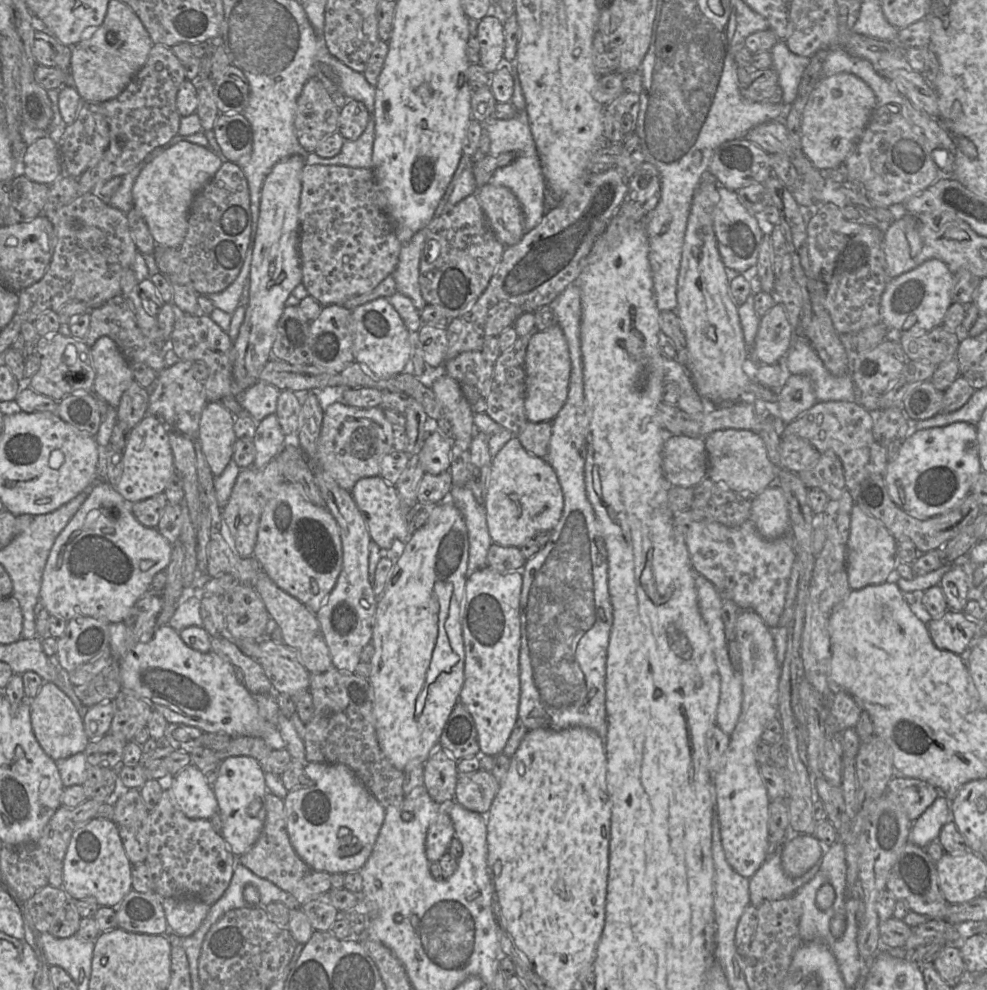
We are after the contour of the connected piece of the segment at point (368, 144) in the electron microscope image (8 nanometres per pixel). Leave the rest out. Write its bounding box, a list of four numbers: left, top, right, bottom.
[304,115,374,168]

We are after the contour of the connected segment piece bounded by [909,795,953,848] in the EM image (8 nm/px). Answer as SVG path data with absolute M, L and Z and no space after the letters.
M939 795L913 822L909 841L925 848L931 841L938 840L942 827L949 821L953 821L951 802L945 795Z

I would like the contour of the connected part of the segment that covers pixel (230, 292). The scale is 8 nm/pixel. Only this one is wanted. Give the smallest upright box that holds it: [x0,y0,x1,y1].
[208,242,254,314]

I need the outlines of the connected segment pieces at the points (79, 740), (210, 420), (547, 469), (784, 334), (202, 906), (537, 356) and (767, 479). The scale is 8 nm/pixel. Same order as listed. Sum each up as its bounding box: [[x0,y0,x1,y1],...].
[[30,682,90,762],[198,402,237,477],[481,437,563,548],[750,302,795,364],[162,897,210,938],[525,323,571,421],[704,429,778,496]]

